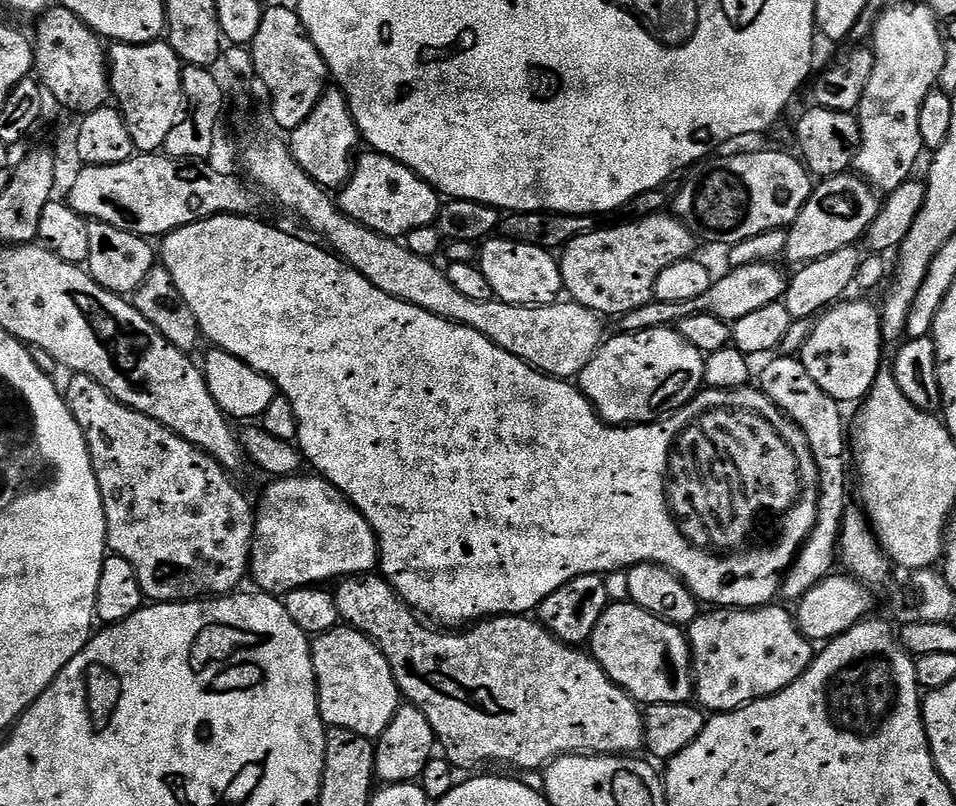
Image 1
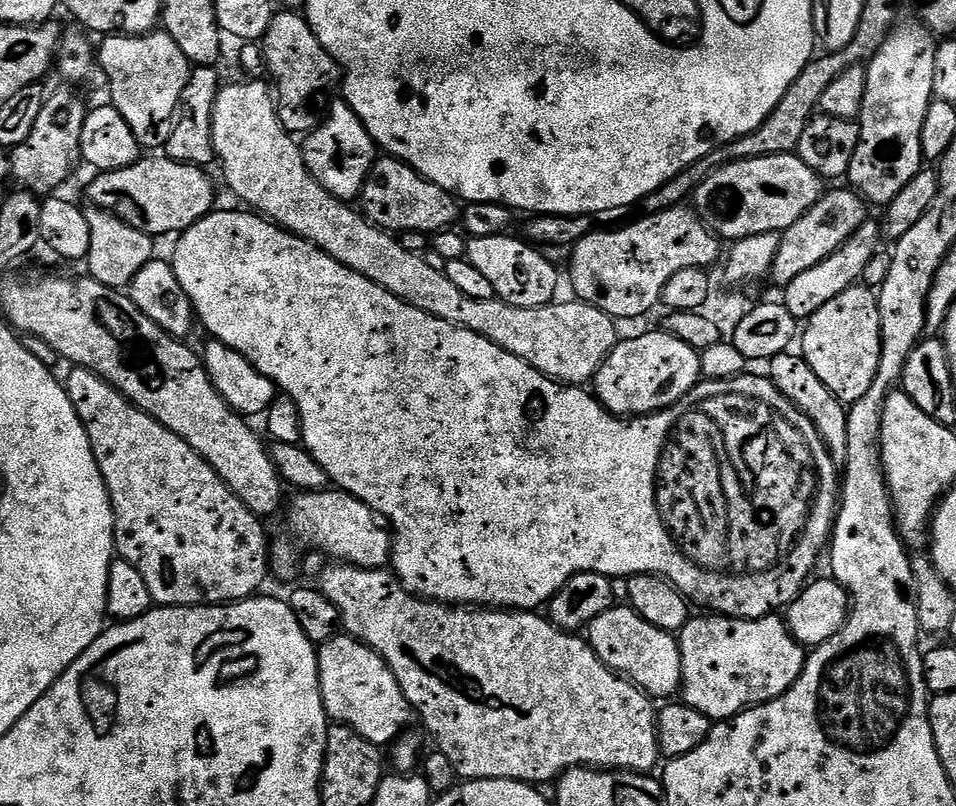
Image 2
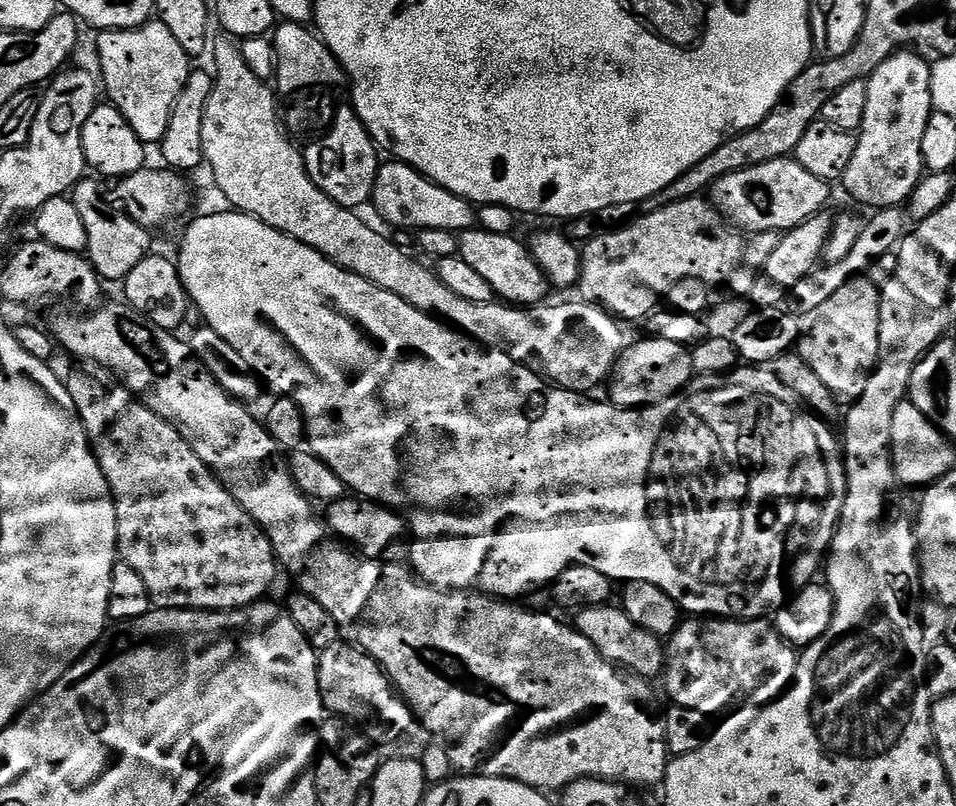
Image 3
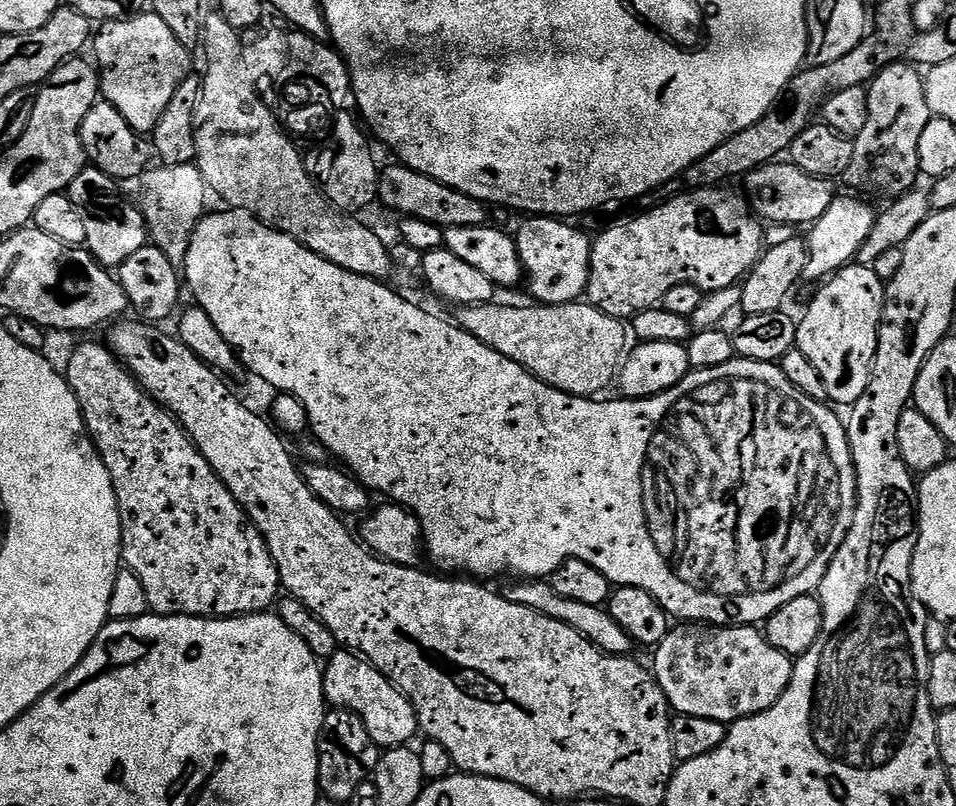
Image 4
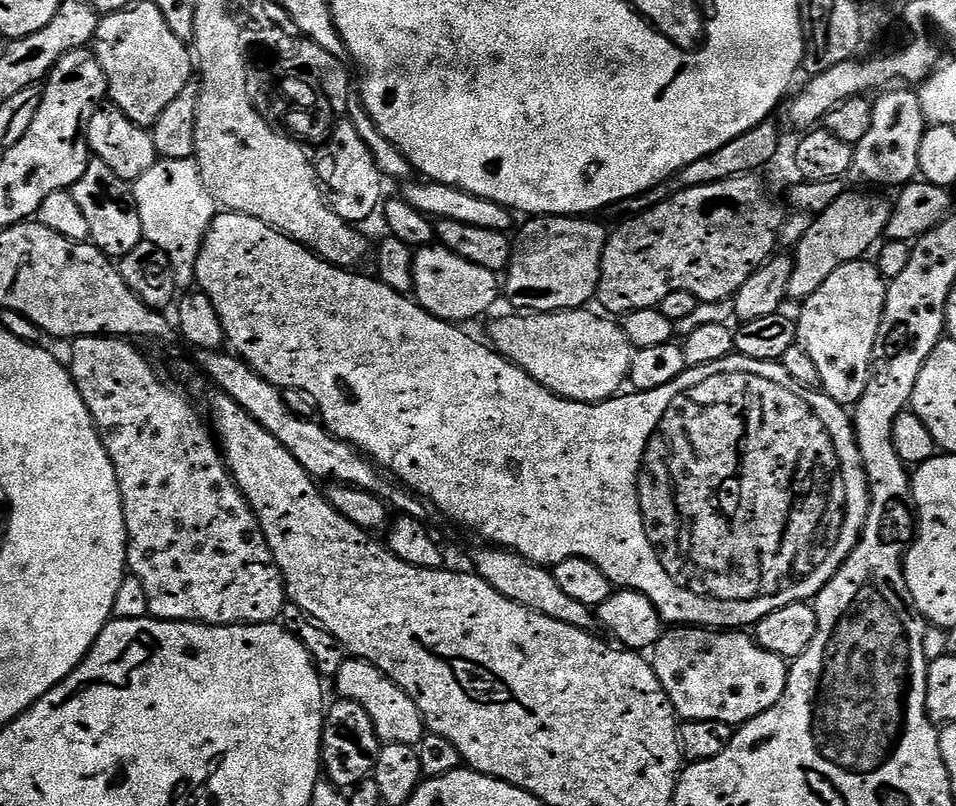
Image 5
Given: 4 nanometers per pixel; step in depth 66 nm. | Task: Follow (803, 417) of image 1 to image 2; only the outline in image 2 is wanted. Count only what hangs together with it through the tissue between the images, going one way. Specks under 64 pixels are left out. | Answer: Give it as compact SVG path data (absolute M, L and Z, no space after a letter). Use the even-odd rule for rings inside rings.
M786 351L767 361L766 375L772 385L788 399L789 404L795 406L803 416L810 418L810 422L816 428L816 433L824 441L825 448L828 449L832 463L837 466L843 465L846 458L848 408L834 394L830 394L830 390L826 390L826 386L822 386L818 374L814 374L814 370L810 370L803 355L792 355L791 351Z

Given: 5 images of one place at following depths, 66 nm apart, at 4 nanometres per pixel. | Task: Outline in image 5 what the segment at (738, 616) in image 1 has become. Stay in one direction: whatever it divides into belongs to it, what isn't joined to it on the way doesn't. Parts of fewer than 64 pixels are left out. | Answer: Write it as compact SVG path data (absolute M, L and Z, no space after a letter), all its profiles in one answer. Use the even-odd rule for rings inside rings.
M678 626L660 637L652 655L655 674L684 720L745 724L777 704L788 685L789 661L766 650L744 630Z

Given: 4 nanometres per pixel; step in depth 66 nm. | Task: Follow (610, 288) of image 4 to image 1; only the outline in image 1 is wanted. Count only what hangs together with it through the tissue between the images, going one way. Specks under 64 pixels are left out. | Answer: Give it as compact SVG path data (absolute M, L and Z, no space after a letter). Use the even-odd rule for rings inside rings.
M657 214L632 218L629 221L629 224L616 224L613 228L597 227L582 234L571 240L558 256L564 292L572 295L569 297L575 303L604 318L619 318L653 303L658 274L662 274L666 266L674 266L674 262L689 259L698 248L697 237L681 220L676 219L675 215Z

